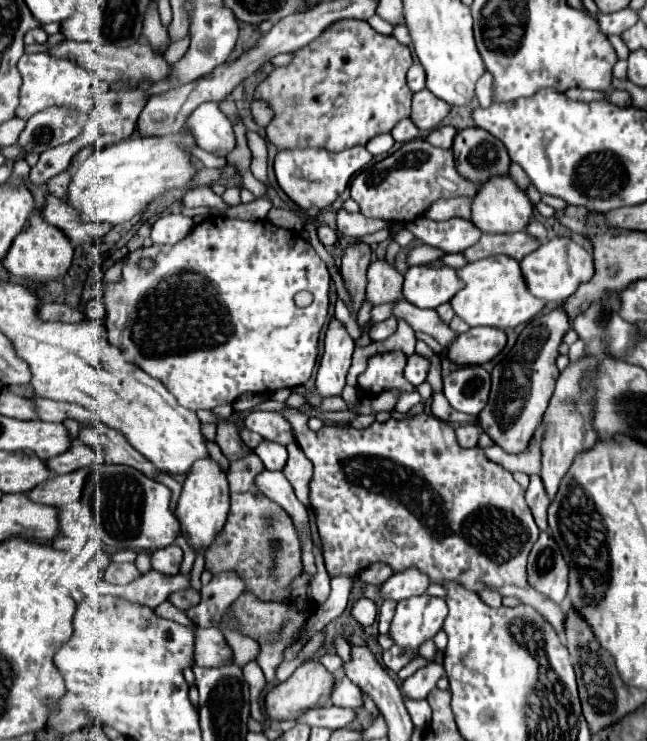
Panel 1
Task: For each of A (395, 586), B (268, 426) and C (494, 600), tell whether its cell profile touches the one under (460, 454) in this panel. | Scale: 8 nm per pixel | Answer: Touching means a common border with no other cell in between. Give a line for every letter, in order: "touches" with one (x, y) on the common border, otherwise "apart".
A: touches (417, 569)
B: touches (289, 424)
C: touches (491, 589)

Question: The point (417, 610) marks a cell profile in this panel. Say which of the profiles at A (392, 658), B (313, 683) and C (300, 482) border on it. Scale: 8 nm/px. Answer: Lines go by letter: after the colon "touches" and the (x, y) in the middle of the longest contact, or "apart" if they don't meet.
A: touches (402, 650)
B: apart
C: apart

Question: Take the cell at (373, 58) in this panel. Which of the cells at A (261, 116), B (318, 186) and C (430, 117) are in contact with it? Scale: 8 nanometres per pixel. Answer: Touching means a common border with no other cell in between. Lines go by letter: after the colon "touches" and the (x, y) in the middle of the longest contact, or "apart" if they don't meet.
A: touches (270, 106)
B: touches (322, 147)
C: touches (410, 104)

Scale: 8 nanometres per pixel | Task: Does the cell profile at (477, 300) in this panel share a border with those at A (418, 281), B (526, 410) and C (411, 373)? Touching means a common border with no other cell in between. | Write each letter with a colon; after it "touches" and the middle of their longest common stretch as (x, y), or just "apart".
A: touches (461, 288)
B: touches (533, 318)
C: apart

